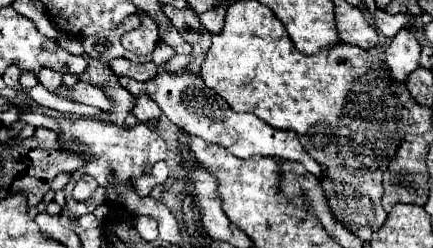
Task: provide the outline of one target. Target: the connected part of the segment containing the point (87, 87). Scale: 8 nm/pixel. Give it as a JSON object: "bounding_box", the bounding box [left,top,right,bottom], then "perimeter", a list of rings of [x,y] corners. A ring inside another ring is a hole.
{"bounding_box":[54,82,110,112],"perimeter":[[[78,82],[74,86],[66,86],[66,84],[60,84],[56,90],[54,90],[56,96],[64,98],[64,100],[74,100],[74,102],[82,102],[82,104],[90,104],[90,106],[96,106],[104,112],[110,110],[110,102],[108,98],[104,96],[104,92],[92,84],[86,84],[86,82]]]}

